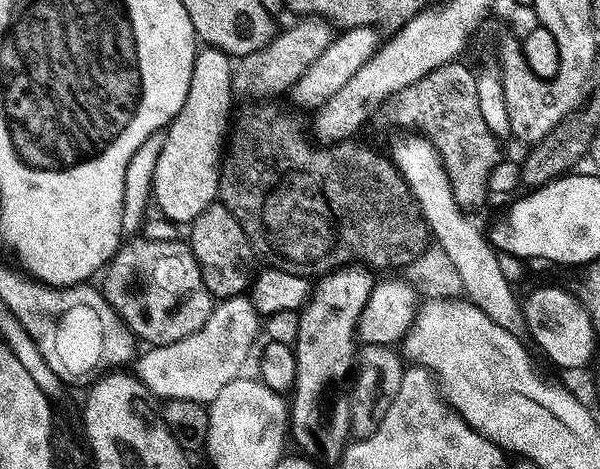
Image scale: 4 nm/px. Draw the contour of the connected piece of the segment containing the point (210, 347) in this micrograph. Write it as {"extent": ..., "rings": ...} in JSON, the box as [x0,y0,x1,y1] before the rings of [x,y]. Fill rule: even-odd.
{"extent":[132,295,260,405],"rings":[[[249,295],[230,297],[224,301],[215,303],[210,309],[208,322],[200,326],[188,338],[180,338],[180,342],[171,344],[159,344],[157,346],[147,347],[146,353],[135,362],[132,367],[133,375],[137,376],[138,381],[146,387],[147,393],[151,397],[158,396],[162,400],[171,400],[172,398],[188,398],[192,402],[200,402],[209,405],[211,400],[228,386],[228,382],[239,379],[242,363],[248,356],[248,350],[252,342],[260,336],[260,315]]]}

